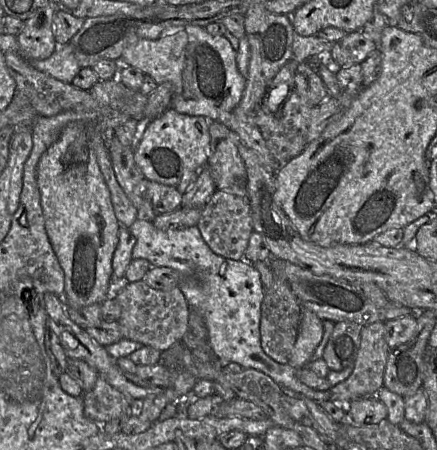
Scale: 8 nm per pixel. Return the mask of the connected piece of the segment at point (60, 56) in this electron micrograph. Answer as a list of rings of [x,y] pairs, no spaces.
[[[69,43],[58,45],[54,53],[47,59],[31,60],[29,63],[38,71],[68,84],[72,83],[81,69]]]

